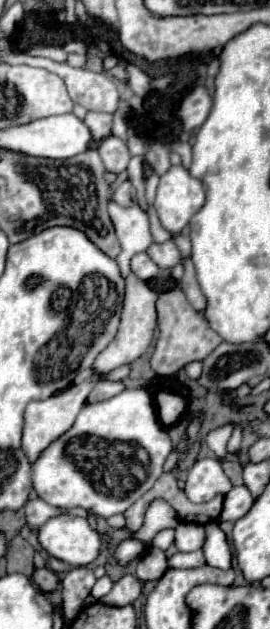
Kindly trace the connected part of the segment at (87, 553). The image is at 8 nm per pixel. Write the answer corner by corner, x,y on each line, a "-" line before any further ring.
62,513
38,529
38,543
50,555
72,567
92,563
100,553
100,535
86,519

